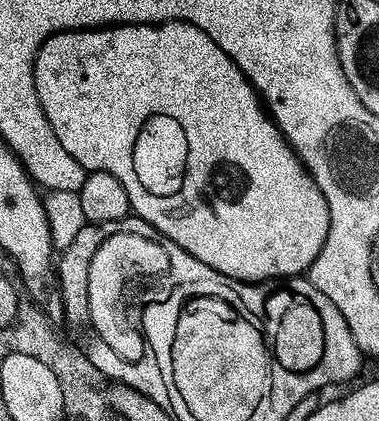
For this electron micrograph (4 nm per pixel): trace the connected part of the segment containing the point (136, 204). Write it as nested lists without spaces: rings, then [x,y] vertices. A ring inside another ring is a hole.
[[[170,19],[168,23],[122,23],[112,27],[60,31],[52,35],[33,58],[33,84],[43,105],[43,113],[47,121],[51,121],[51,129],[55,129],[55,137],[59,137],[59,145],[63,145],[63,149],[67,149],[67,153],[71,153],[71,157],[75,157],[86,172],[102,171],[111,173],[111,177],[119,177],[123,189],[127,189],[132,214],[150,223],[158,236],[166,235],[174,248],[186,250],[195,260],[233,280],[254,285],[269,281],[265,279],[300,276],[308,272],[310,265],[319,257],[329,228],[329,210],[323,193],[289,142],[281,136],[276,123],[269,118],[261,96],[247,81],[239,65],[235,65],[235,61],[231,61],[231,57],[227,57],[227,53],[223,53],[223,49],[219,49],[219,45],[215,45],[207,33],[203,33],[203,29]]]

